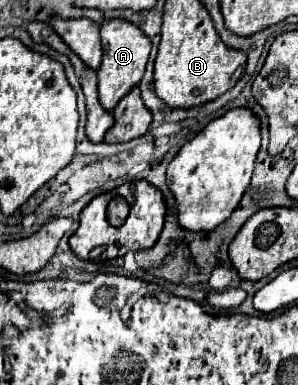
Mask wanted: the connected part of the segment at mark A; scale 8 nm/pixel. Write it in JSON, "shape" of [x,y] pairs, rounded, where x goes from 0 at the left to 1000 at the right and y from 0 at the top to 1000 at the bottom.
{"shape":[[[366,49],[339,60],[339,112],[346,112],[346,158],[339,158],[339,174],[326,179],[332,262],[359,288],[379,288],[399,257],[413,257],[440,236],[440,226],[453,226],[473,210],[500,153],[507,106],[440,55]]]}

